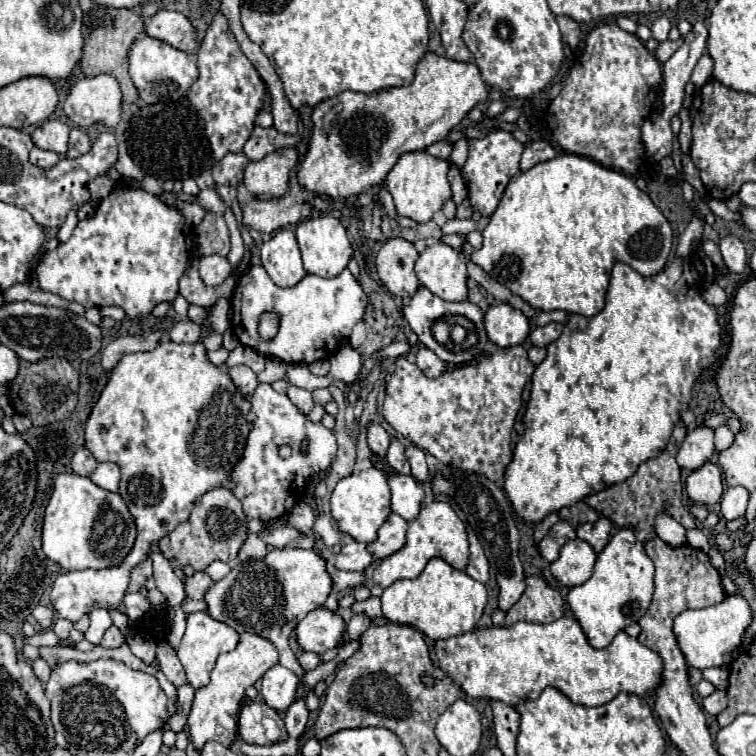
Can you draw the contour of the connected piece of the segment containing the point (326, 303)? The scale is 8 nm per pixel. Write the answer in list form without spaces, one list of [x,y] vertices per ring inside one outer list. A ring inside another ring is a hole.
[[[250,266],[240,276],[232,296],[232,330],[244,346],[248,344],[260,354],[276,356],[282,362],[312,364],[330,358],[338,350],[338,342],[348,340],[352,326],[364,316],[366,304],[368,298],[348,268],[334,278],[308,274],[296,286],[280,288],[270,280],[264,266]],[[264,312],[278,314],[284,324],[278,326],[278,334],[268,342],[258,334],[258,322]]]

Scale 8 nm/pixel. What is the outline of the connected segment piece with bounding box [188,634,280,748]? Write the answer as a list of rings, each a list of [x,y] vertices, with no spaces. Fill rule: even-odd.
[[[240,634],[238,646],[228,654],[220,654],[212,670],[210,684],[206,688],[196,690],[188,716],[190,738],[196,748],[202,748],[208,740],[220,742],[224,746],[234,744],[234,740],[238,738],[238,712],[244,700],[244,690],[252,686],[258,678],[262,678],[268,668],[278,664],[278,658],[280,654],[276,646],[268,638],[262,638],[258,634]]]

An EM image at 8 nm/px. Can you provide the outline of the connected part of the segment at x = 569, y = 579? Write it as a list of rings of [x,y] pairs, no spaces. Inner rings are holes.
[[[574,538],[562,546],[560,558],[552,562],[550,570],[554,578],[558,578],[562,584],[572,588],[584,584],[592,576],[596,556],[598,556],[596,550],[588,542]]]

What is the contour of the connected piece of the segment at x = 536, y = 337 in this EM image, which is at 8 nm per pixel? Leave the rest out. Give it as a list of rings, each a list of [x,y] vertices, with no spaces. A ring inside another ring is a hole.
[[[550,322],[550,324],[542,326],[542,328],[534,328],[530,332],[530,340],[532,340],[534,346],[548,346],[550,342],[554,342],[562,334],[562,328],[564,328],[564,324]]]

